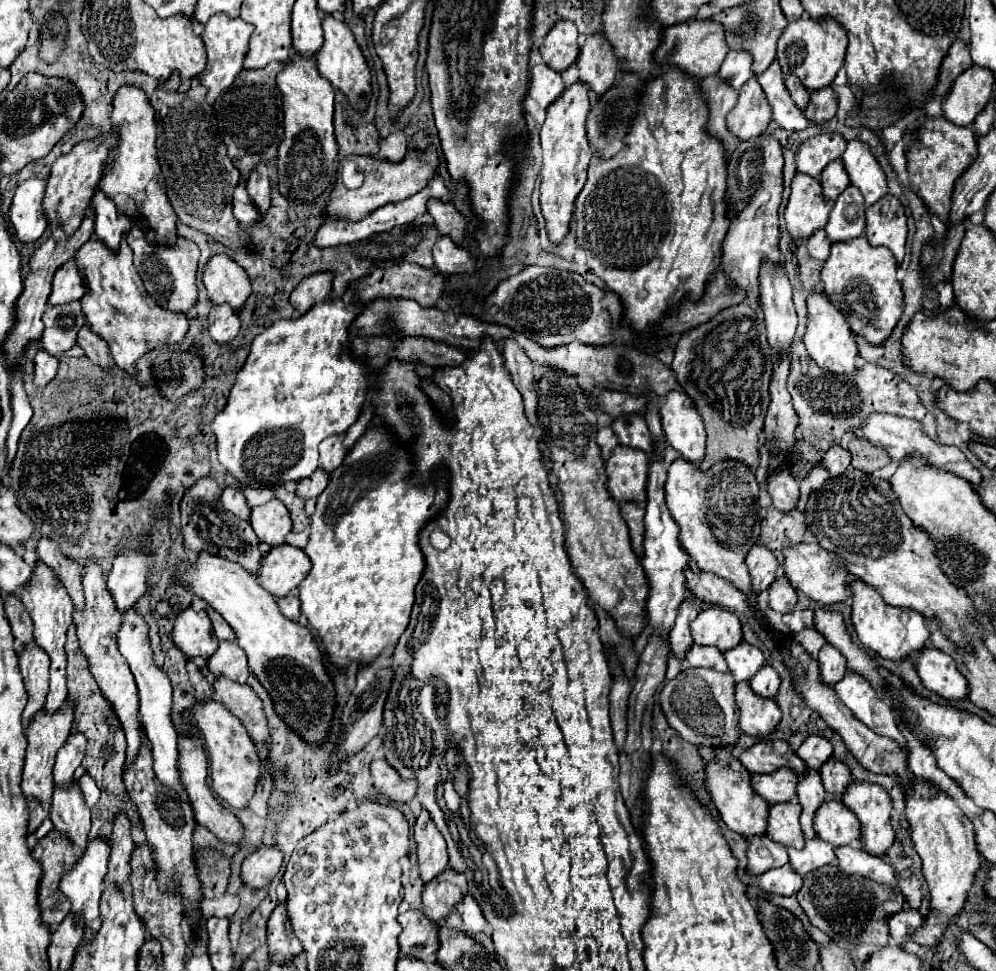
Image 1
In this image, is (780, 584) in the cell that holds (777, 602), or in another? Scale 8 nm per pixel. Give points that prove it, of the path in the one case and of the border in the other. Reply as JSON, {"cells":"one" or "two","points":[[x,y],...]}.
{"cells":"one","points":[[777,593]]}

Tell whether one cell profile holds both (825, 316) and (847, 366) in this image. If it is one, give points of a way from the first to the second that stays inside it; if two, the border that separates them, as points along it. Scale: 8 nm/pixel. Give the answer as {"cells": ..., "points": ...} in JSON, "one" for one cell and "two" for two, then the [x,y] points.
{"cells":"one","points":[[837,339]]}

